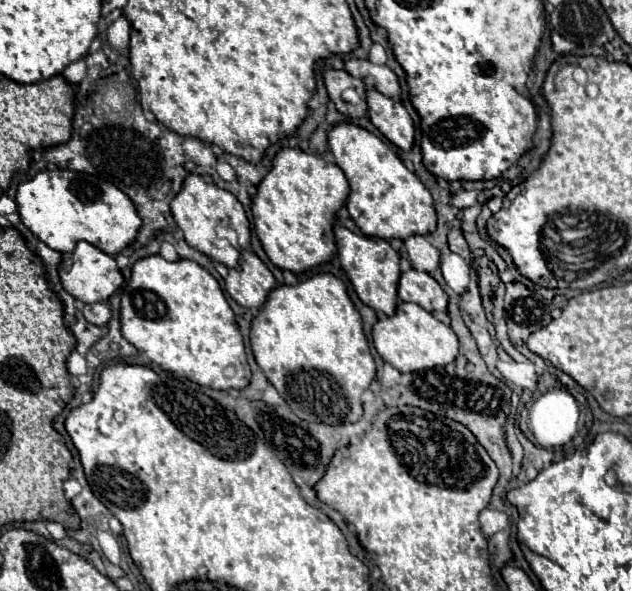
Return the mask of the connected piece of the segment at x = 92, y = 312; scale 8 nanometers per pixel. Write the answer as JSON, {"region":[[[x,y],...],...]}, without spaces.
{"region":[[[104,302],[86,304],[82,314],[90,324],[96,324],[96,326],[106,326],[106,322],[110,320],[110,308]]]}

